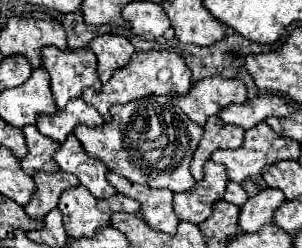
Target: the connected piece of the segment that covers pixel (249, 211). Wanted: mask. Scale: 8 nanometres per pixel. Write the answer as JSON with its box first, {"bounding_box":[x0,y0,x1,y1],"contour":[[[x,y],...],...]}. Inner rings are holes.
{"bounding_box":[239,188,285,232],"contour":[[[265,188],[257,196],[251,196],[247,204],[241,206],[239,226],[243,232],[257,232],[263,224],[273,222],[273,212],[285,202],[281,190]]]}

